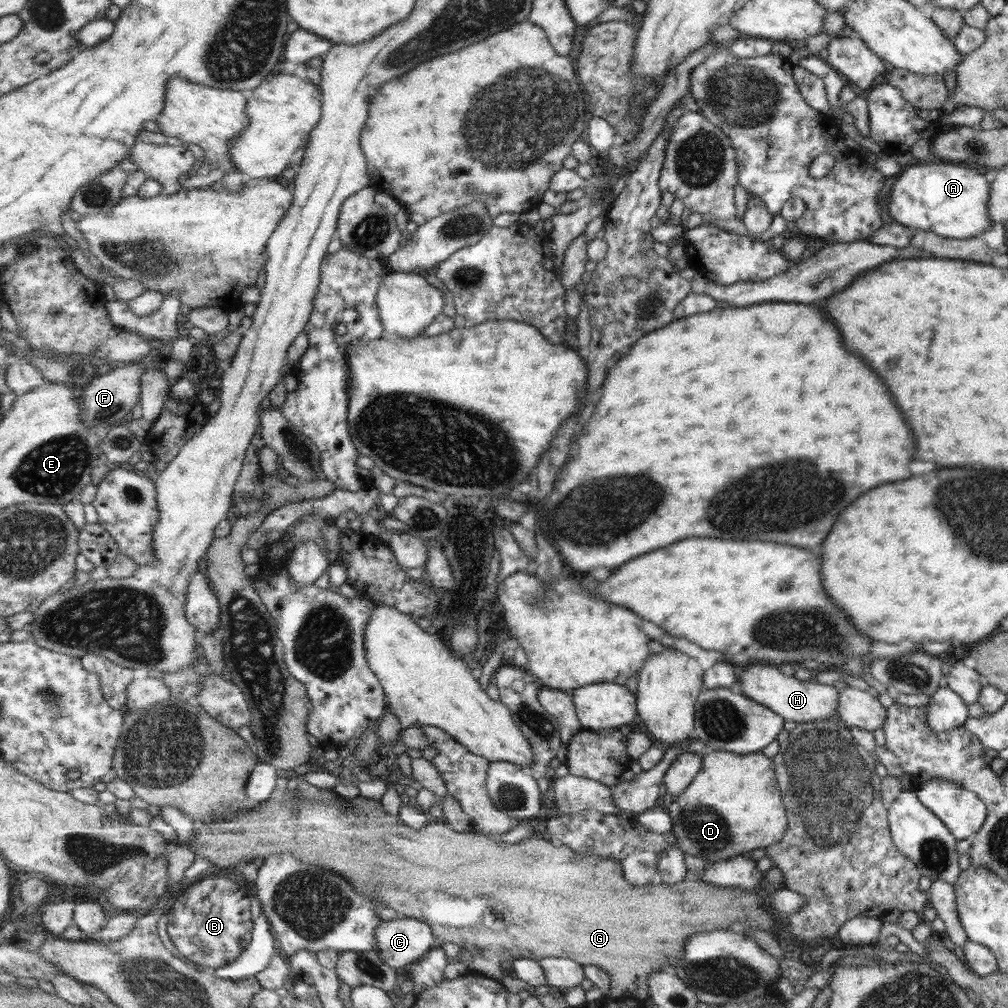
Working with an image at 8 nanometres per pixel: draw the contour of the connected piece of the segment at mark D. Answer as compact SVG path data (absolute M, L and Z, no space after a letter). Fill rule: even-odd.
M717 750L717 752L711 752L704 756L703 769L695 777L692 784L688 786L688 789L681 794L677 800L673 800L670 807L667 808L668 813L671 815L673 820L673 834L679 842L680 849L685 854L699 855L701 858L706 858L709 862L717 862L721 859L728 859L729 857L735 855L747 854L750 850L755 850L756 848L762 849L763 847L772 845L773 843L779 842L781 837L784 837L786 830L786 814L783 810L783 805L781 804L782 798L779 798L780 789L775 784L775 775L773 774L773 762L769 758L765 758L763 754L733 754L723 750Z

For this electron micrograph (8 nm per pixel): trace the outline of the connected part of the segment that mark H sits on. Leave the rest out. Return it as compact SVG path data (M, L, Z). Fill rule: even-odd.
M747 664L743 670L739 669L739 672L740 675L736 678L736 692L775 711L784 721L792 721L797 724L837 717L835 708L837 708L839 692L838 688L833 685L827 686L827 684L817 682L813 684L808 677L800 680L793 676L786 676L779 671L777 665L772 664Z

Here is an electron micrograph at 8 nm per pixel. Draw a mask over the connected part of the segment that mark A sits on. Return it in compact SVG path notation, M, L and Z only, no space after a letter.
M931 161L909 164L894 176L889 188L889 196L887 196L889 218L909 229L928 231L944 238L975 237L983 233L983 230L989 230L993 224L987 217L988 180L987 175L979 174L975 169L957 162Z

